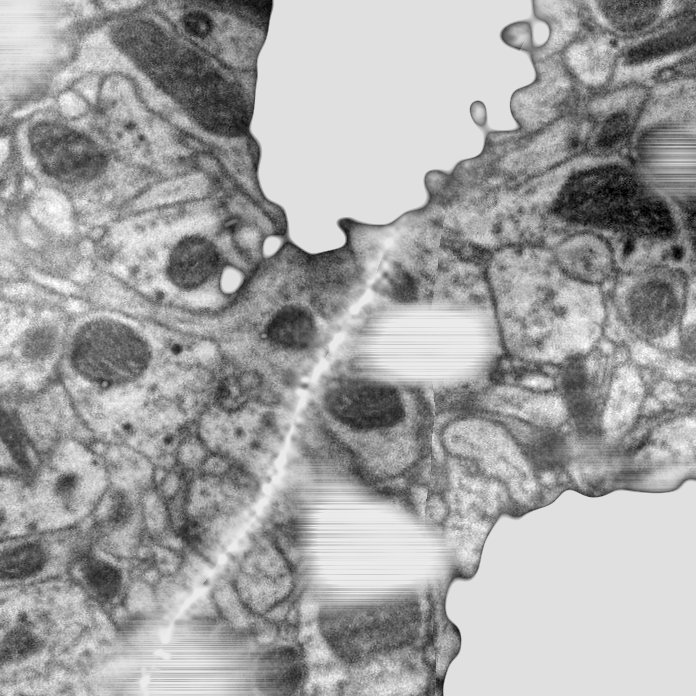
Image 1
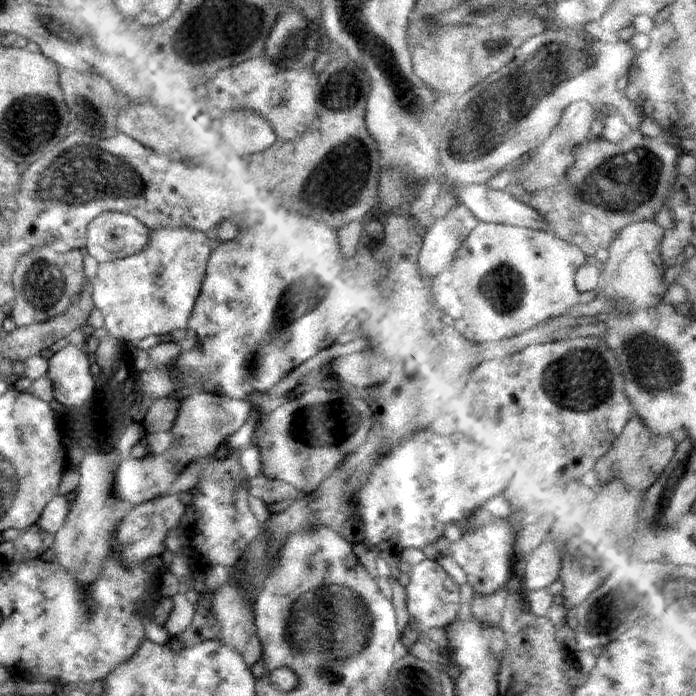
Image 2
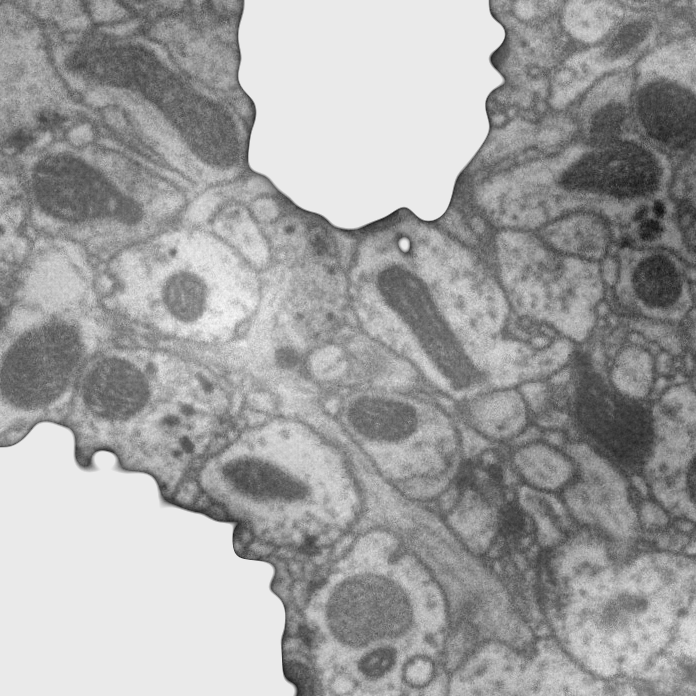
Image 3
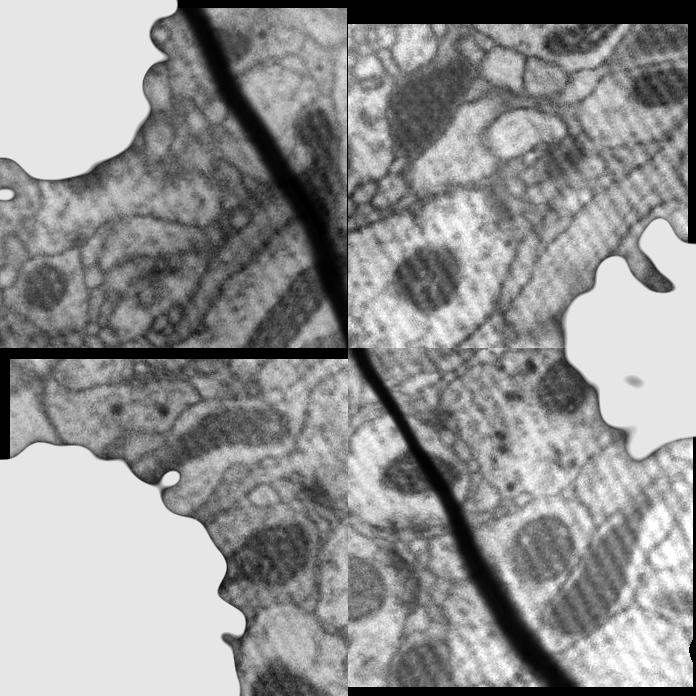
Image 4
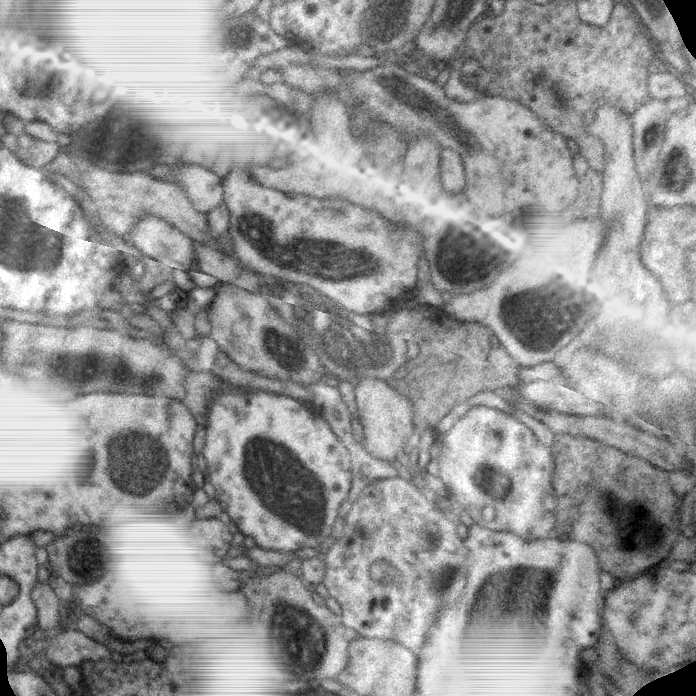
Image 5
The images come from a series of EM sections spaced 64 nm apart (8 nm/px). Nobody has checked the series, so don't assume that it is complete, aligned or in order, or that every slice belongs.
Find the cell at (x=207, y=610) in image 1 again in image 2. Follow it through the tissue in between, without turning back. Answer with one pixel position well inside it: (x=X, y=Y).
(x=488, y=609)

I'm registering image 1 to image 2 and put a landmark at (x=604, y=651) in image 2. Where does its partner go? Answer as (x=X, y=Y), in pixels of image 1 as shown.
(x=103, y=613)

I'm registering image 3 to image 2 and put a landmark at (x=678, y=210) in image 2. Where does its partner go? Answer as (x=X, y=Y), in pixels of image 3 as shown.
(x=11, y=216)

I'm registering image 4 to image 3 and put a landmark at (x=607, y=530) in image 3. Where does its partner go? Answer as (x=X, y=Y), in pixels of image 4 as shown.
(x=439, y=199)

